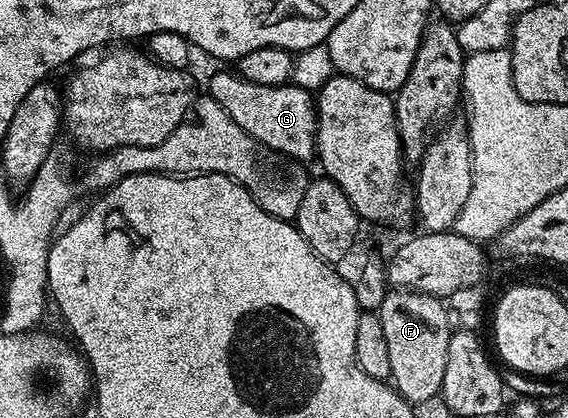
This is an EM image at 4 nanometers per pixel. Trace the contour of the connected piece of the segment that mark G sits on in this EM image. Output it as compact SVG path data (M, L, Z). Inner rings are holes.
M236 71L217 72L209 80L207 95L219 102L223 110L249 135L258 145L270 148L273 152L282 152L293 160L313 160L317 155L317 106L315 96L310 89L300 88L297 84L286 82L284 84L256 84L245 80Z

